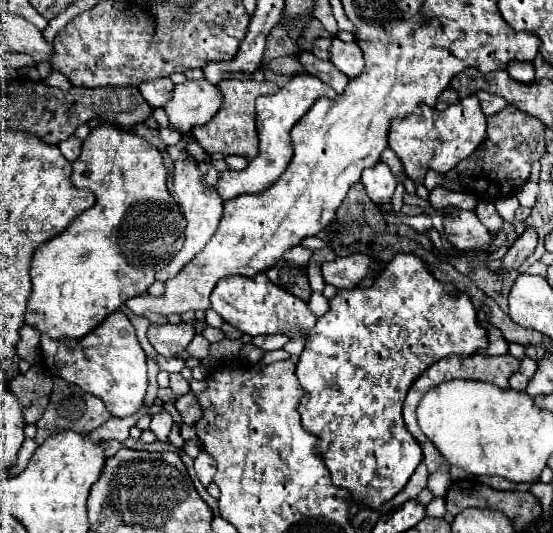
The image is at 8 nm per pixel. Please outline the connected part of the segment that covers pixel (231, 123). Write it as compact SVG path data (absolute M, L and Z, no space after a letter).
M224 79L220 81L218 89L224 99L220 111L206 125L196 125L192 129L192 137L204 147L206 153L212 153L212 157L216 159L222 159L226 155L254 157L258 153L254 101L262 95L262 83L256 79Z

